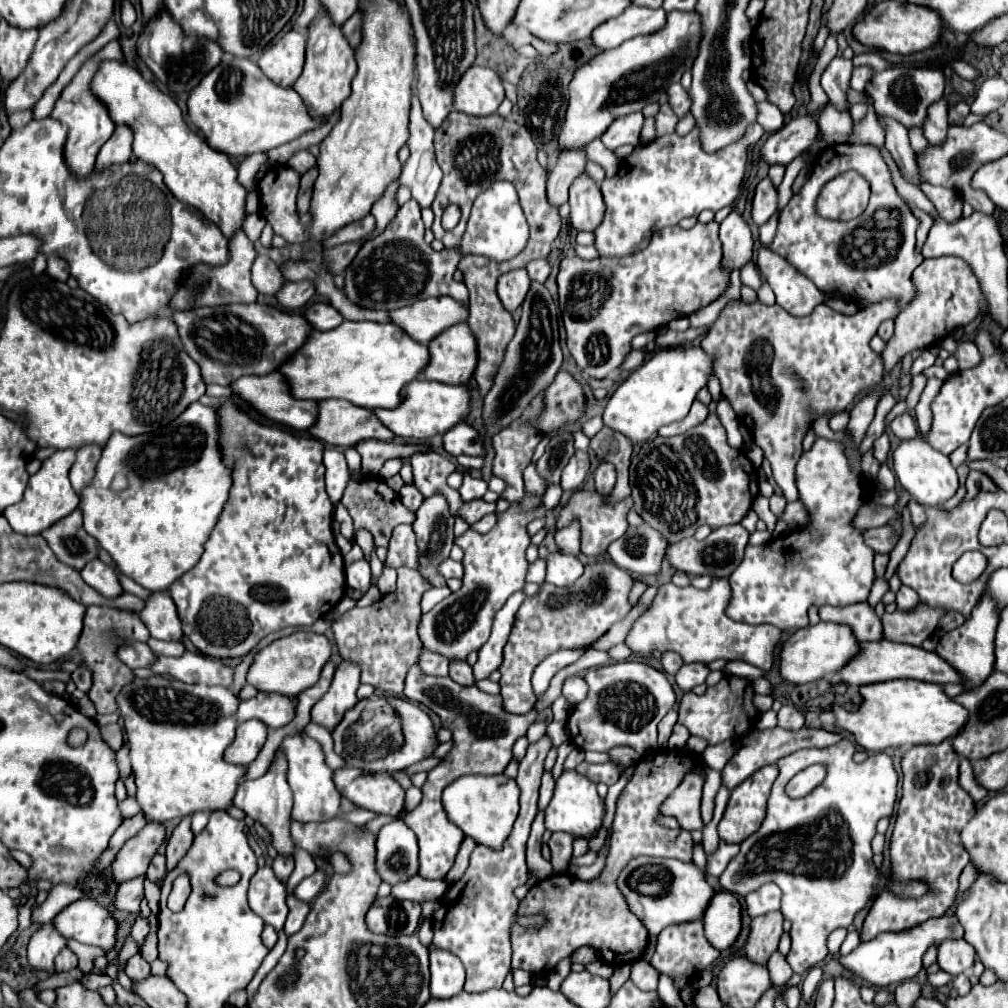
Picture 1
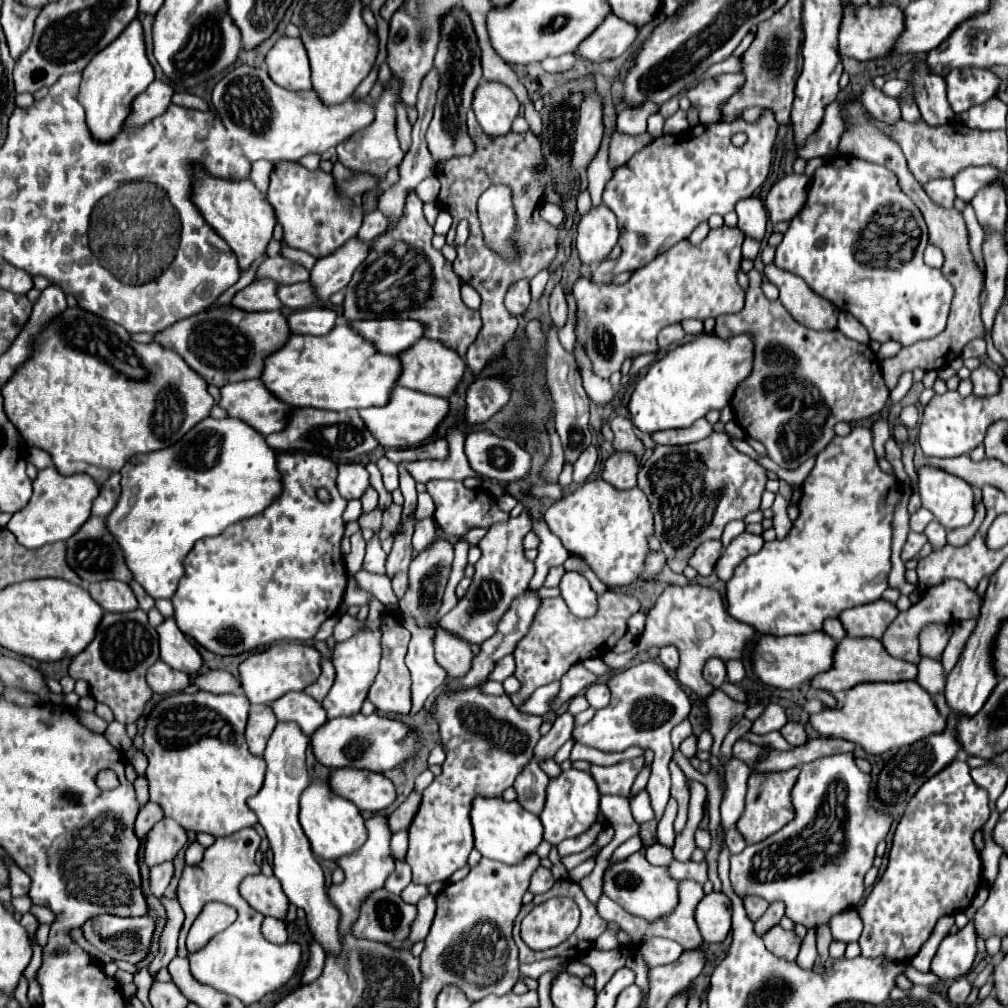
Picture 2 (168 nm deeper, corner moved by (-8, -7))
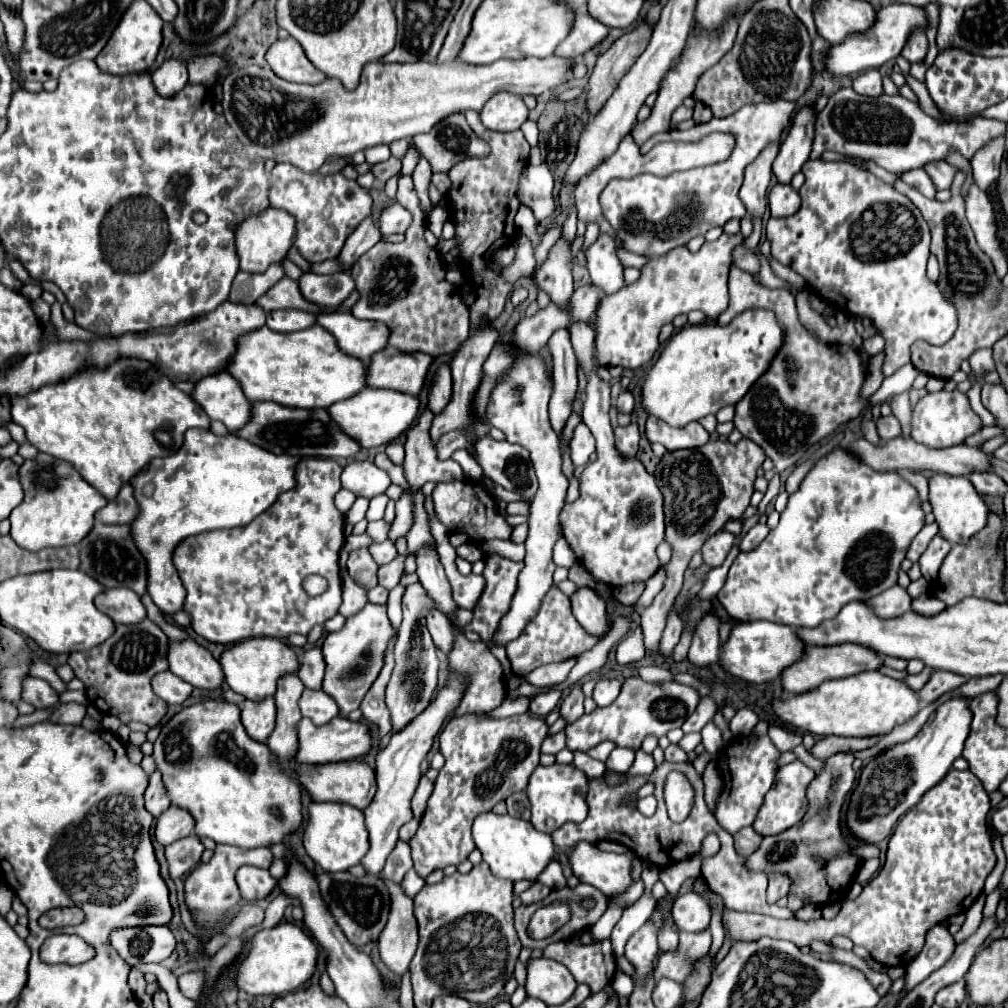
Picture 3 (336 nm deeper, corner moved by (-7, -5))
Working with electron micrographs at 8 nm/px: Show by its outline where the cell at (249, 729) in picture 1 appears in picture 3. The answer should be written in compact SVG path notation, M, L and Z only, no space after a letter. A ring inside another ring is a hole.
M265 698L263 702L245 700L241 704L241 722L253 740L265 742L275 728L275 700L273 698Z

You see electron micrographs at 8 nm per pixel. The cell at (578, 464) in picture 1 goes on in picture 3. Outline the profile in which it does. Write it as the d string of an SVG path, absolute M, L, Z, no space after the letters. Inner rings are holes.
M581 422L575 428L573 440L571 440L571 460L575 464L575 468L581 468L589 462L589 456L595 452L595 440L593 434L589 432L589 428Z

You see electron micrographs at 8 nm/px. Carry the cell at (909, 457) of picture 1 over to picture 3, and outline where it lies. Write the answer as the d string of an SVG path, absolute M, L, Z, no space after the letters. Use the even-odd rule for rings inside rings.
M933 474L929 478L929 504L933 508L935 522L939 524L939 534L951 544L967 542L971 538L971 534L979 532L987 522L989 508L983 502L983 498L977 494L977 490L973 488L969 478L965 478L965 476Z

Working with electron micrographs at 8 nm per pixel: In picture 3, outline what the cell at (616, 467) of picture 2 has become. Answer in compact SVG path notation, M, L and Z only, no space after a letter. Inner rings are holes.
M635 424L627 428L615 428L615 448L623 458L635 458L639 450L639 430Z

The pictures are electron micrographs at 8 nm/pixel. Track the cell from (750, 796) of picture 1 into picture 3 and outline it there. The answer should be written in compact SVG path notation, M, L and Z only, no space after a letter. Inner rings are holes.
M795 760L787 766L781 766L777 770L777 776L775 776L775 782L773 782L773 788L767 792L765 800L763 800L763 806L759 808L759 814L753 822L753 828L757 832L761 832L761 836L767 836L767 834L779 834L783 830L787 830L789 826L797 824L803 814L807 812L807 800L805 800L805 788L807 784L815 778L815 772L805 766L803 762Z

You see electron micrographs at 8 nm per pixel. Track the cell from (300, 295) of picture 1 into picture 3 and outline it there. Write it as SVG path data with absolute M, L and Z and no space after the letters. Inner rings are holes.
M365 218L355 232L345 240L341 254L337 256L343 270L349 270L367 250L371 250L381 240L381 232L377 230L377 224L373 218Z

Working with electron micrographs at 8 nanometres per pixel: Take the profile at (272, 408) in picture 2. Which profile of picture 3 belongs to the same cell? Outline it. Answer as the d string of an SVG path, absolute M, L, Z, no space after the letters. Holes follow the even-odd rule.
M217 372L217 376L207 376L205 380L199 380L195 384L195 390L191 396L195 398L195 402L199 402L203 406L203 410L209 414L209 418L221 420L229 432L241 430L251 420L253 404L245 398L241 384L233 376L229 376L229 372Z

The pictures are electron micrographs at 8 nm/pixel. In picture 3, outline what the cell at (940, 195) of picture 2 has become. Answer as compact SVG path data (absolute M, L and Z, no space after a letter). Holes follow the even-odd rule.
M911 170L911 172L901 174L901 178L903 178L909 186L917 188L923 196L927 196L927 198L935 198L937 188L935 188L933 180L929 180L929 174L927 174L925 170Z

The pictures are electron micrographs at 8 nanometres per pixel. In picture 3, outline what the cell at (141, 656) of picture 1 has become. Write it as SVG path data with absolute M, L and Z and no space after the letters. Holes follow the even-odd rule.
M169 670L159 672L157 676L153 676L151 684L153 684L153 692L159 698L163 698L167 704L183 704L189 698L191 690L193 690L189 686L189 682L181 680L179 676L175 676Z

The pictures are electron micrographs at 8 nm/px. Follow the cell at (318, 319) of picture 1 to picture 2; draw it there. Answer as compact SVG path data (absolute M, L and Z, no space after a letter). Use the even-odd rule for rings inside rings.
M312 306L304 308L298 312L292 312L286 318L292 334L312 334L312 336L322 336L328 334L330 328L336 324L336 312L330 308L322 306Z

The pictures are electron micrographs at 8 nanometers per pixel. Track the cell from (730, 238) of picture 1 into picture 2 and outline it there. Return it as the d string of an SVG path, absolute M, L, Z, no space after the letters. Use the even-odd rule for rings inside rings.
M744 198L736 204L736 214L738 214L738 228L744 230L746 236L752 236L756 240L764 238L766 232L766 222L768 214L760 198Z

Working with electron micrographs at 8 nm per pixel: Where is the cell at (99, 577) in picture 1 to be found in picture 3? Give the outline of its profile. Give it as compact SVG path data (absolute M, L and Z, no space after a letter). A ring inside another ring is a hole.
M105 588L97 596L95 604L113 622L135 624L145 618L145 608L143 608L139 596L129 588Z

